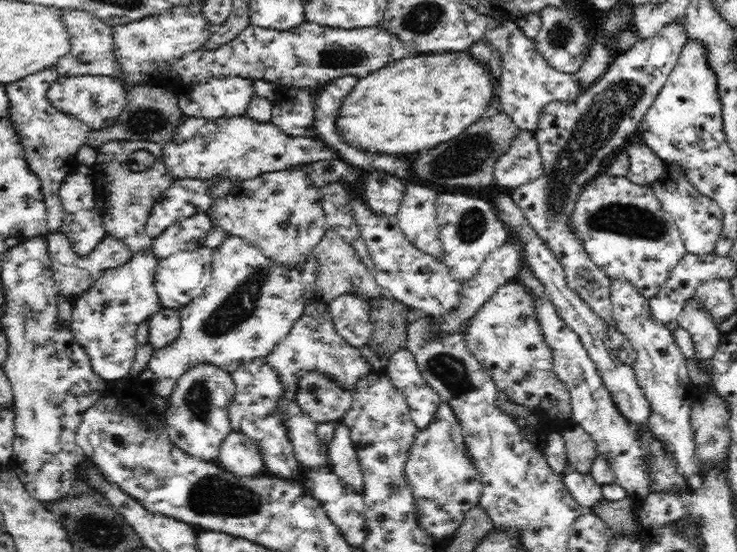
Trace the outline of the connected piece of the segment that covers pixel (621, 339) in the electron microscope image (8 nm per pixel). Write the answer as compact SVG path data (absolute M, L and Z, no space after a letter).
M676 16L656 34L642 39L624 56L613 60L604 75L582 88L574 98L546 102L533 132L543 160L542 173L511 191L512 198L520 205L544 244L560 261L564 285L576 293L605 325L604 341L612 349L614 359L631 367L636 362L637 352L616 327L609 276L592 260L571 222L584 188L604 174L611 160L623 153L633 134L640 129L648 110L652 110L656 97L670 80L688 38L685 16Z

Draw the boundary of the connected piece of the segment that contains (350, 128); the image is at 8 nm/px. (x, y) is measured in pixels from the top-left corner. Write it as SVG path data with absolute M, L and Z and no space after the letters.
M468 52L411 56L357 82L352 92L342 98L334 132L350 146L372 154L432 150L481 119L493 96L488 72Z

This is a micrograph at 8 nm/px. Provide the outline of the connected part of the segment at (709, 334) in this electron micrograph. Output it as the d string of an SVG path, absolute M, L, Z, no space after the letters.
M694 301L685 302L682 314L677 316L679 325L692 333L697 346L697 358L710 358L717 351L720 342L720 330L713 325L706 311L696 307Z

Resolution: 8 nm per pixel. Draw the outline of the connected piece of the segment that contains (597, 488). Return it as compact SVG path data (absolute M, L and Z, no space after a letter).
M570 470L563 481L584 512L593 513L596 506L600 506L607 499L601 485L590 474Z

